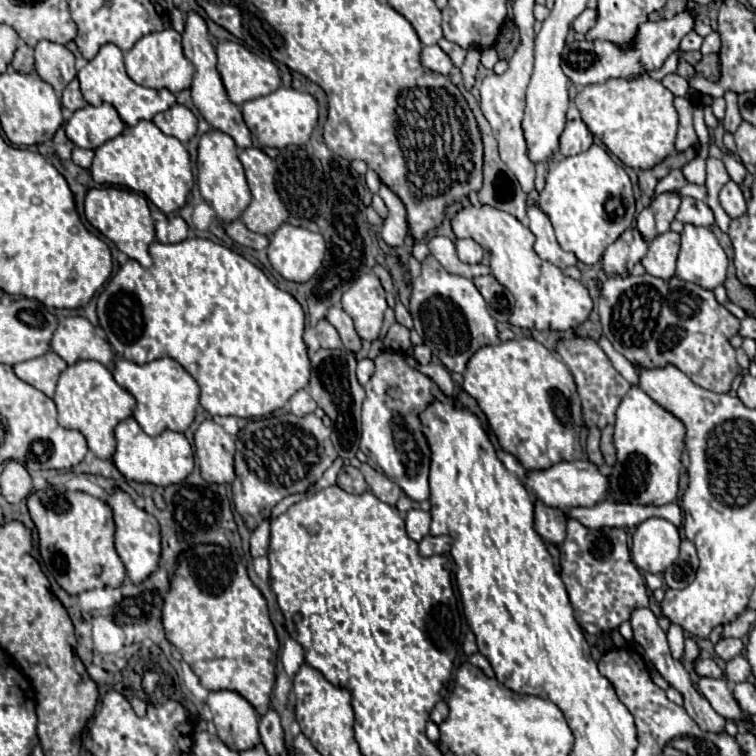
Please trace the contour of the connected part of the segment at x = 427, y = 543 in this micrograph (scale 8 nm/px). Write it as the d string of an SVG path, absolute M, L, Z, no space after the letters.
M424 536L420 542L420 554L422 556L434 556L434 554L448 554L450 552L450 536Z

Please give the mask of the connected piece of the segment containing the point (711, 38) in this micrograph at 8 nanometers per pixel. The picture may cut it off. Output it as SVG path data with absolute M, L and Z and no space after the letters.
M712 32L712 34L708 34L708 36L704 38L704 44L702 44L700 52L702 52L703 55L716 54L719 52L721 46L722 40L720 40L720 34L718 34L718 32Z

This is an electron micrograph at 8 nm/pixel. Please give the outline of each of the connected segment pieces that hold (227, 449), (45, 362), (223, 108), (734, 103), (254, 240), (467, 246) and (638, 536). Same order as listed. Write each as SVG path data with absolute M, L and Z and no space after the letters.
M204 420L198 426L194 448L200 462L200 474L206 482L228 484L234 480L234 436L218 422Z
M46 352L44 356L14 364L12 370L14 374L24 380L26 384L38 388L40 392L44 392L46 396L54 396L54 388L56 388L56 380L58 374L66 368L68 364L54 352Z
M190 12L186 14L186 30L182 34L182 46L184 46L184 54L186 58L194 64L196 68L196 74L194 74L194 82L192 82L192 100L194 100L194 106L200 110L200 114L206 118L206 122L216 128L216 130L222 130L226 134L230 134L236 142L238 148L250 148L252 146L252 136L250 136L250 130L248 126L244 124L244 118L242 118L242 112L236 104L230 102L224 86L222 86L222 78L216 70L216 54L214 54L214 48L212 44L208 42L208 28L206 28L206 22Z
M726 92L726 94L724 94L724 100L726 100L726 116L724 116L722 126L724 126L728 132L736 132L736 128L738 128L740 122L742 122L742 116L740 116L740 110L738 110L738 94Z
M240 218L238 220L232 220L232 222L222 222L222 228L226 230L226 234L234 242L238 242L242 246L248 246L248 248L254 248L254 250L264 250L268 246L268 238L262 236L262 234L250 232Z
M472 238L458 240L456 250L458 250L458 258L466 264L478 264L482 260L482 246L478 246Z
M648 518L632 536L632 562L650 574L662 574L678 558L678 528L664 518Z

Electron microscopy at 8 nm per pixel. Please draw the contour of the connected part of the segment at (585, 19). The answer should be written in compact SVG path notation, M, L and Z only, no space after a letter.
M584 10L584 12L574 20L572 28L574 28L576 32L586 34L586 32L594 26L594 22L596 22L596 10Z

